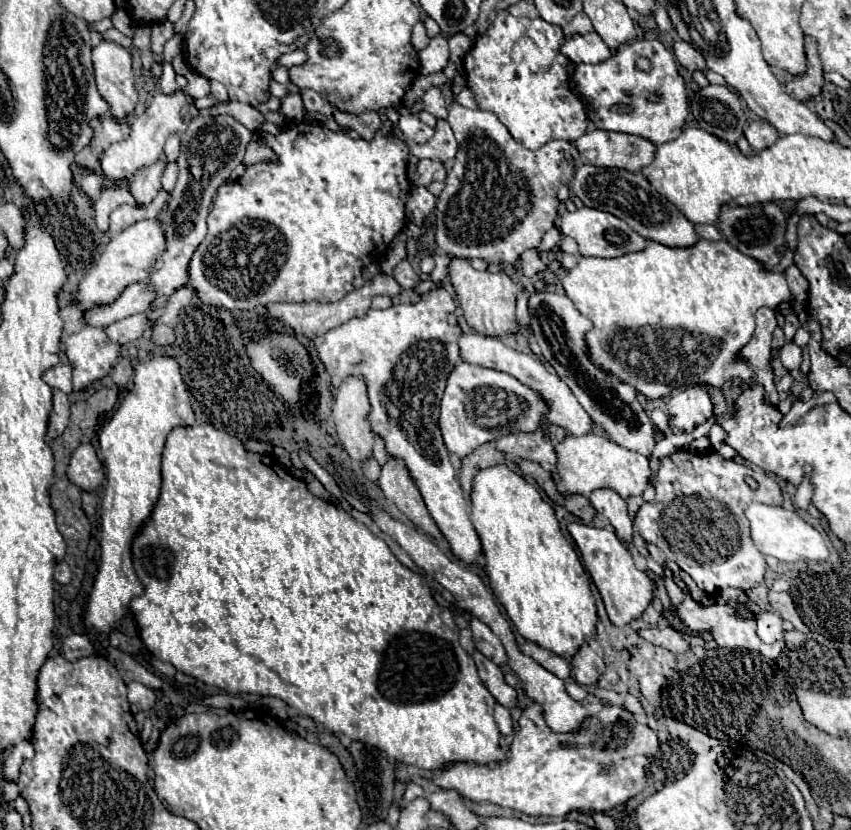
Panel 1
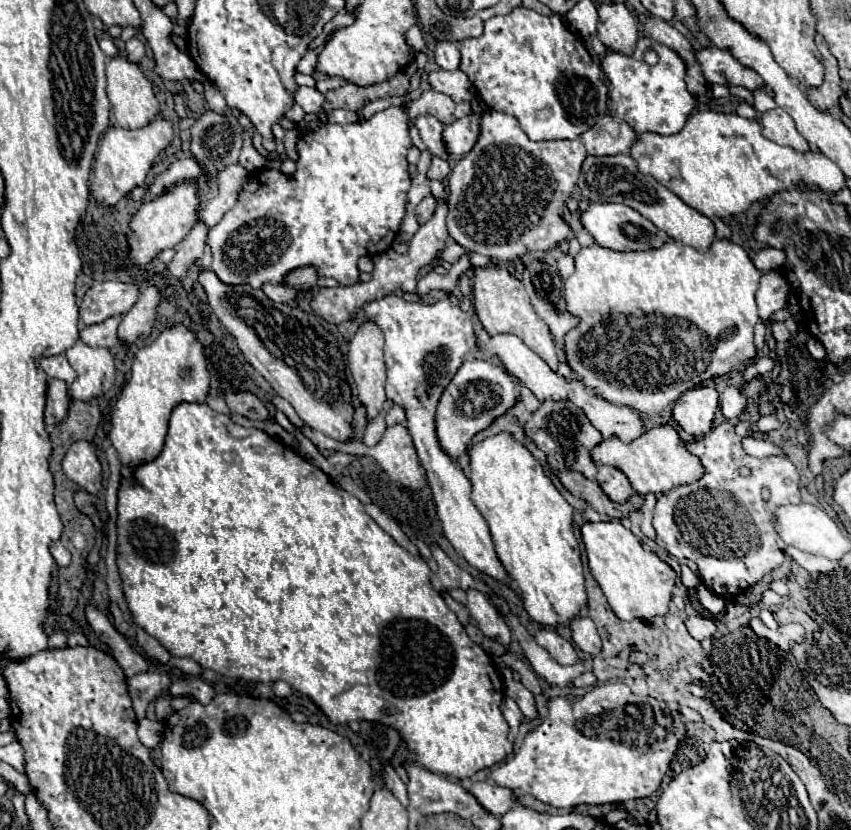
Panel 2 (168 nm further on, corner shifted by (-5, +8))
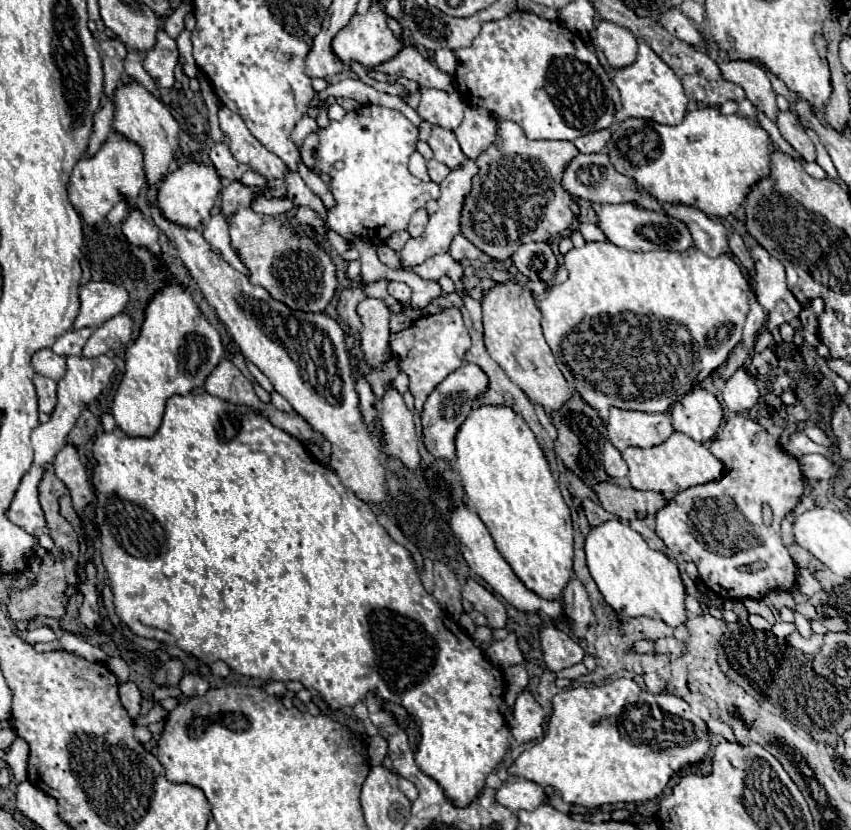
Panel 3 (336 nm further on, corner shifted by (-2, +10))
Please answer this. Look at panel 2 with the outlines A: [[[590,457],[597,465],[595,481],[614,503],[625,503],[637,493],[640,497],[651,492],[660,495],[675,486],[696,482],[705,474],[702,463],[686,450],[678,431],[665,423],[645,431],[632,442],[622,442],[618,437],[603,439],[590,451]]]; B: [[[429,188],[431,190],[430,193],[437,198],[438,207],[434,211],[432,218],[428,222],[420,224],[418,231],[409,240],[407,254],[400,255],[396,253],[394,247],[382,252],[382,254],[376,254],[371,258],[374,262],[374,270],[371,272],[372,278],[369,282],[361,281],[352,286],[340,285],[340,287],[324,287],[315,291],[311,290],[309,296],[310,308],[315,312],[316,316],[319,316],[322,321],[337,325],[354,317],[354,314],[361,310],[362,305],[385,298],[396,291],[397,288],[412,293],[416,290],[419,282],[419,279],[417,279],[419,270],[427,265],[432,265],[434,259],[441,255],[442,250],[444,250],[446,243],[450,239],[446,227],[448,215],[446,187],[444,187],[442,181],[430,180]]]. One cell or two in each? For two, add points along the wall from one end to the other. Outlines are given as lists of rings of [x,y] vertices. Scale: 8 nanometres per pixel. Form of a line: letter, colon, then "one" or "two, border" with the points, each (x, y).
A: two, border (597, 465), (610, 465), (619, 469), (636, 493)
B: one

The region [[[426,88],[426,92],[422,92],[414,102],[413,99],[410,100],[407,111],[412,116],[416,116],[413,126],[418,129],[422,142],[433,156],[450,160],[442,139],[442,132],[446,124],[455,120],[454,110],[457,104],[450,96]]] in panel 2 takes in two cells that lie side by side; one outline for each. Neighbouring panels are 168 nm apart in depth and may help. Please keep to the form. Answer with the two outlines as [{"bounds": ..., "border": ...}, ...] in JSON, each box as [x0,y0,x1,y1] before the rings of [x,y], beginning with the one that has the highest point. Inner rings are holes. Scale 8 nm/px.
[{"bounds":[407,88,457,125],"border":[[[426,88],[426,92],[422,92],[414,102],[413,99],[410,100],[407,111],[412,116],[430,114],[438,118],[444,125],[454,121],[454,110],[457,104],[452,101],[452,98],[437,90]]]},{"bounds":[413,114,450,160],"border":[[[430,114],[417,115],[413,122],[413,126],[417,128],[418,133],[420,133],[422,142],[426,144],[426,148],[433,156],[450,160],[442,139],[442,132],[445,126],[444,123]]]}]

